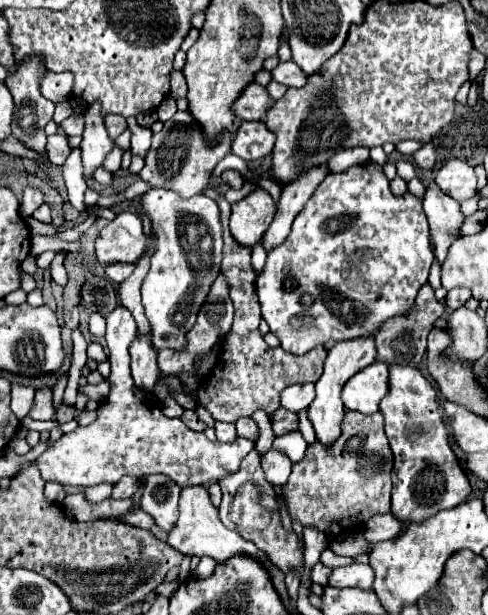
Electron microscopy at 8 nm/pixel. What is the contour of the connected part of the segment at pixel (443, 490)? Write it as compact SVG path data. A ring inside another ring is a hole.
M388 366L388 394L380 402L386 420L386 436L394 452L394 488L392 516L400 522L424 522L440 510L466 502L470 484L448 444L448 430L442 422L436 390L414 366Z

